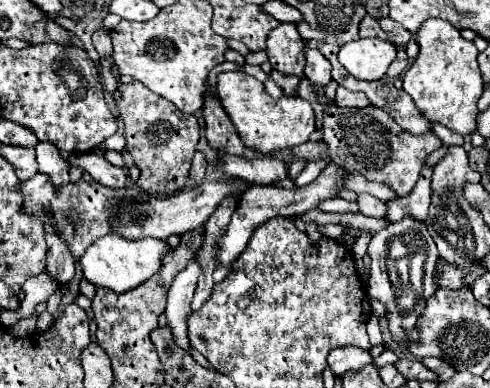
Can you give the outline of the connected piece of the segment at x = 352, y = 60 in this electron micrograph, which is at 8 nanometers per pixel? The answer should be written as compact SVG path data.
M358 39L344 45L338 53L338 61L346 71L362 81L382 79L394 59L396 47L382 39Z

